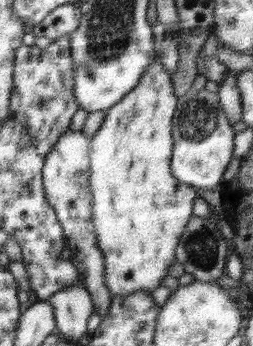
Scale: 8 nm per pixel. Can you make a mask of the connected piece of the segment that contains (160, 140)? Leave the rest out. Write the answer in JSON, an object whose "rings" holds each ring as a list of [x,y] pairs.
{"rings":[[[155,58],[150,66],[143,72],[139,83],[127,94],[123,99],[119,100],[113,107],[106,110],[106,116],[97,130],[97,133],[90,137],[90,152],[88,155],[90,161],[90,186],[92,189],[91,211],[93,211],[93,225],[95,225],[95,235],[97,235],[97,247],[103,253],[103,277],[105,277],[105,284],[109,293],[113,296],[126,296],[132,294],[134,291],[148,291],[153,292],[159,289],[162,285],[162,280],[168,275],[168,269],[175,262],[175,249],[179,245],[179,241],[185,231],[185,226],[193,217],[193,203],[197,197],[198,190],[194,187],[185,185],[177,181],[171,173],[170,163],[172,156],[172,149],[174,146],[174,139],[172,138],[172,119],[176,110],[176,103],[178,97],[175,95],[172,79],[167,70],[163,68],[163,63],[159,58]]]}

